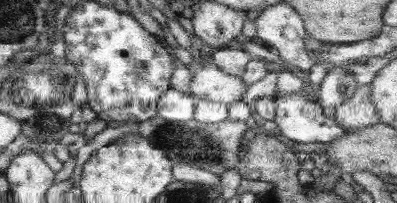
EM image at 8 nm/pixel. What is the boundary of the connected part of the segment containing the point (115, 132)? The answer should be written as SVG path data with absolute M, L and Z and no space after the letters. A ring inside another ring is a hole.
M122 124L121 126L110 127L106 126L103 130L95 134L90 140L88 140L76 153L75 165L70 179L75 185L80 181L80 175L82 174L82 165L87 158L94 153L98 148L104 147L109 143L112 143L115 139L126 135L127 133L135 133L137 126Z

